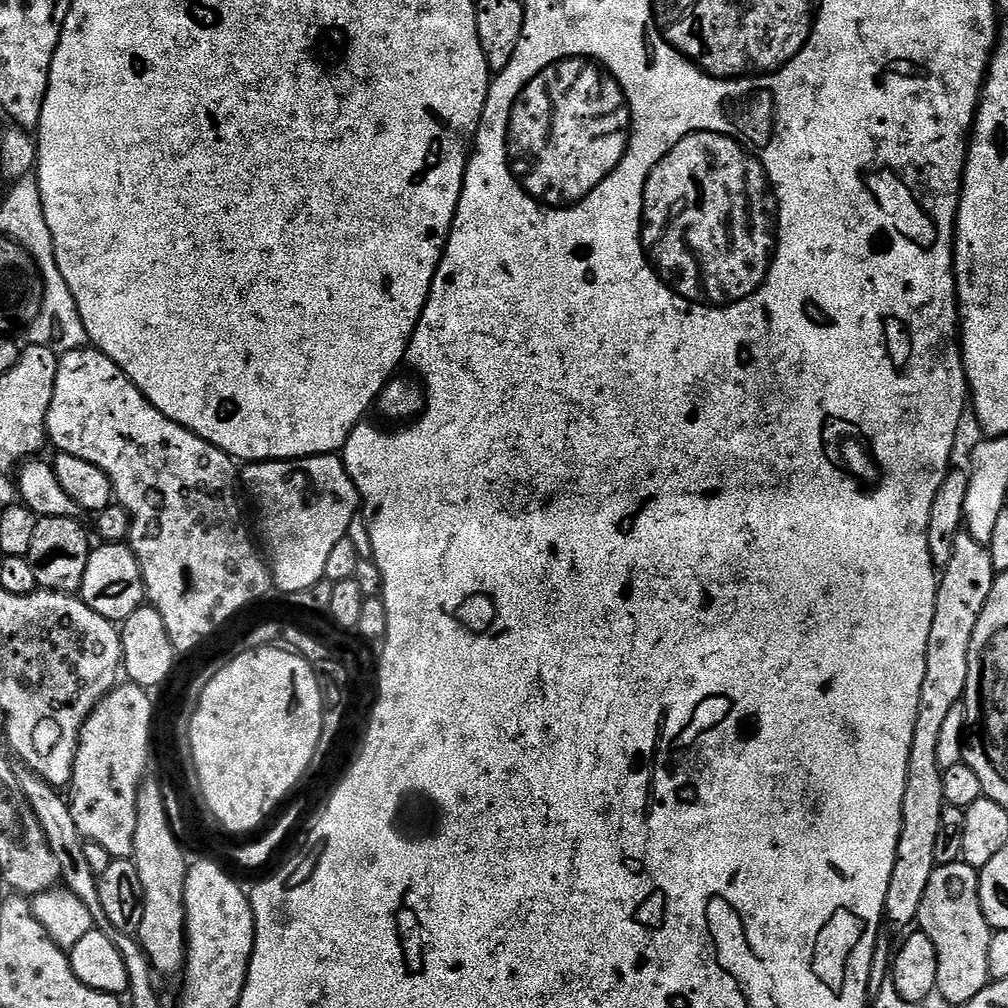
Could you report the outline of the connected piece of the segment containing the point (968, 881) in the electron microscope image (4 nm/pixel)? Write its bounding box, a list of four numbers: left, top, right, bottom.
[916,862,994,1006]

